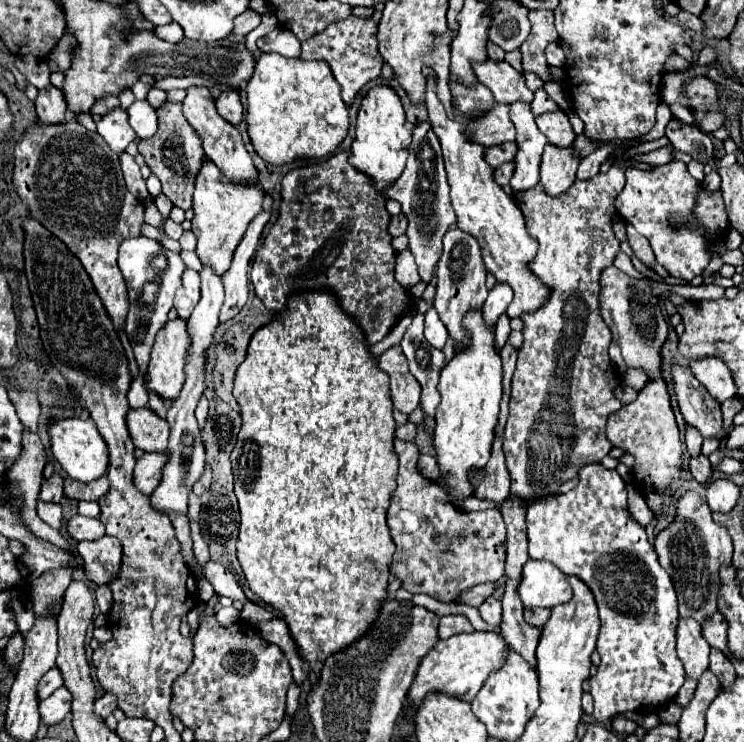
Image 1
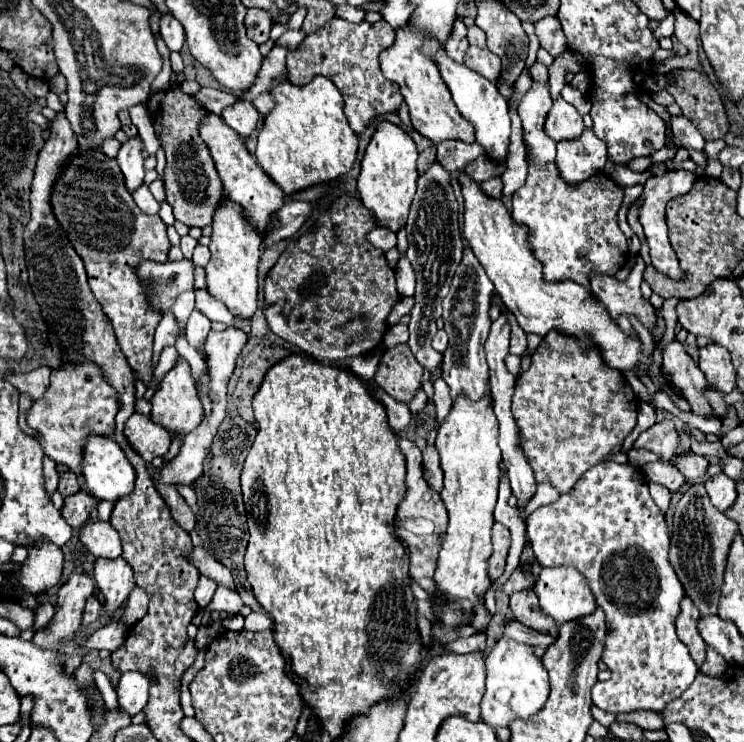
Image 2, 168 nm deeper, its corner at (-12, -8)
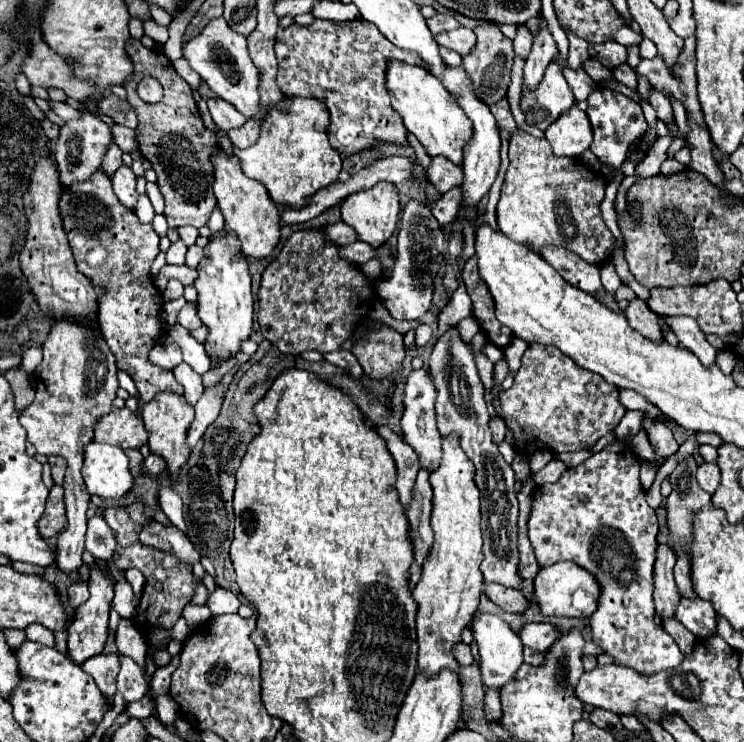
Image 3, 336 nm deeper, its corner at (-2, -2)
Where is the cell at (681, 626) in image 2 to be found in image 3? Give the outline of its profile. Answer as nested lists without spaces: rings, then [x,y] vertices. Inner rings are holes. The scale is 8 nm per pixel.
[[[658,544],[656,562],[654,562],[654,606],[662,618],[674,614],[674,606],[680,602],[680,594],[674,582],[674,564],[676,554],[668,544]]]

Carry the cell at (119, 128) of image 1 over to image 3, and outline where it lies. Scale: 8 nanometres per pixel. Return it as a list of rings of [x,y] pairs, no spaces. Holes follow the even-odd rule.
[[[120,166],[116,170],[116,174],[112,176],[112,186],[114,186],[114,194],[118,196],[118,200],[122,202],[122,206],[134,210],[136,200],[138,200],[136,176],[132,174],[132,170],[128,166]]]

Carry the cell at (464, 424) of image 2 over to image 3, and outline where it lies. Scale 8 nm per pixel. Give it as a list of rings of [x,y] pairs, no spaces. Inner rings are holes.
[[[442,438],[442,462],[434,474],[430,474],[430,484],[434,490],[434,510],[432,510],[432,530],[434,530],[434,546],[424,562],[422,568],[422,580],[414,588],[414,600],[418,602],[418,670],[426,674],[428,678],[436,676],[440,670],[448,668],[456,674],[460,674],[460,664],[452,656],[452,646],[462,642],[462,630],[470,624],[470,618],[478,610],[478,598],[484,590],[484,578],[480,572],[480,562],[484,558],[482,554],[482,532],[480,532],[480,494],[478,488],[472,482],[474,466],[470,466],[470,460],[466,454],[462,454],[462,448],[458,446],[458,438]]]

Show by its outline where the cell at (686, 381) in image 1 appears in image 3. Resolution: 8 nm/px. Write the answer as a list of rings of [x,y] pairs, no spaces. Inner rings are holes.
[[[630,300],[624,316],[628,320],[628,324],[638,330],[644,336],[650,336],[654,342],[662,342],[662,332],[660,332],[660,324],[658,324],[658,316],[648,308],[648,304],[644,300]]]

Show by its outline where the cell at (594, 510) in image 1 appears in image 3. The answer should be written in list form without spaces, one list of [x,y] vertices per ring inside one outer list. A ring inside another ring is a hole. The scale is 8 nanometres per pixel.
[[[614,440],[576,468],[568,468],[558,482],[538,486],[532,494],[528,534],[542,568],[572,560],[596,576],[602,594],[598,610],[590,618],[594,644],[614,656],[616,664],[652,674],[676,668],[684,654],[652,620],[652,570],[654,550],[658,546],[658,520],[646,504],[638,478],[638,462],[630,442]]]

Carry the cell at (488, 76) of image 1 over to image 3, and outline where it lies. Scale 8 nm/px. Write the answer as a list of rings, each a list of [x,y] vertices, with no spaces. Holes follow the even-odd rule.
[[[454,28],[454,30],[448,30],[448,32],[440,32],[434,36],[436,44],[438,46],[446,46],[446,48],[452,48],[456,50],[460,56],[466,56],[472,48],[474,48],[474,42],[476,42],[476,34],[470,30],[470,28]]]

